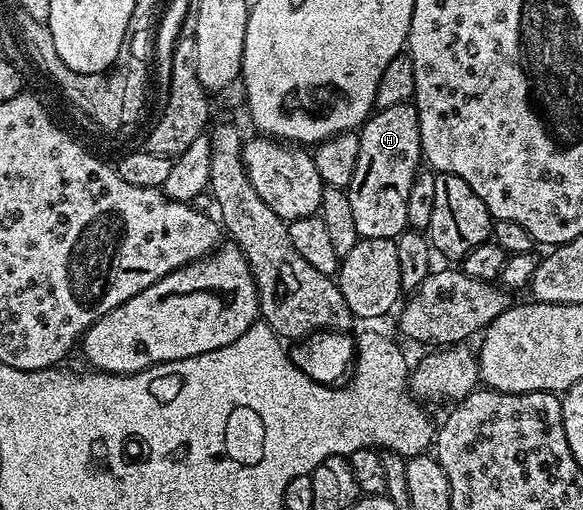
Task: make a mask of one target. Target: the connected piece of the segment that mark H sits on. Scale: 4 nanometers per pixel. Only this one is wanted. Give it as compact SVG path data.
M401 104L373 113L359 131L356 167L346 187L360 238L397 239L408 226L407 197L422 166L420 116L415 105Z

